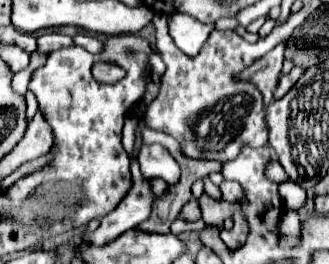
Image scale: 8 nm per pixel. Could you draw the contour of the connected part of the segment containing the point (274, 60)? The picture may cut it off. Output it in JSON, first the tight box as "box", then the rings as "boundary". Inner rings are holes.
{"box":[235,49,283,107],"boundary":[[[273,49],[265,57],[257,59],[253,65],[243,69],[235,79],[237,81],[249,81],[253,83],[261,95],[263,95],[263,105],[267,107],[273,101],[273,91],[279,81],[279,71],[283,65],[283,49]]]}

